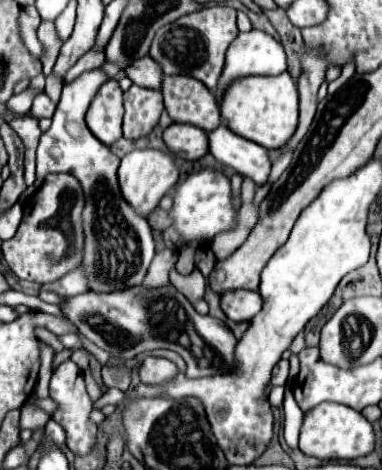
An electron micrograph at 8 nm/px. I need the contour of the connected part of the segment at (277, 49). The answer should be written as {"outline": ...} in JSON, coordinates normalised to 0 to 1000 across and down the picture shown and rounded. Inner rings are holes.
{"outline":[[[683,64],[631,68],[594,106],[589,149],[568,183],[568,209],[620,166],[636,162],[720,162],[751,149],[746,106],[736,89]]]}

